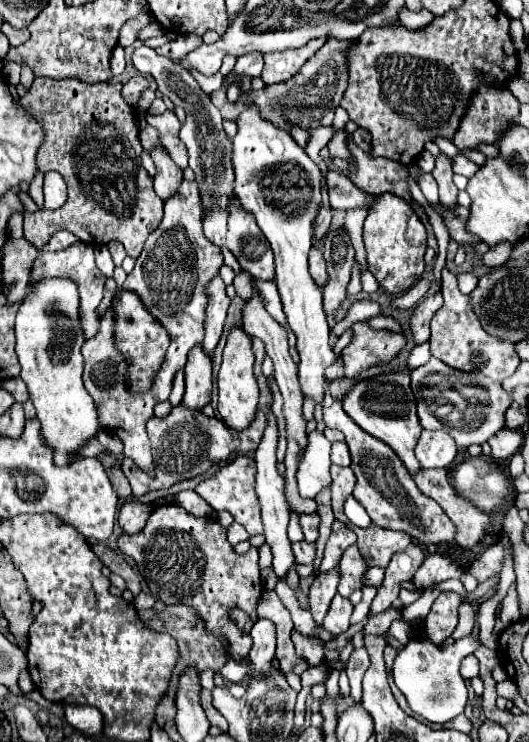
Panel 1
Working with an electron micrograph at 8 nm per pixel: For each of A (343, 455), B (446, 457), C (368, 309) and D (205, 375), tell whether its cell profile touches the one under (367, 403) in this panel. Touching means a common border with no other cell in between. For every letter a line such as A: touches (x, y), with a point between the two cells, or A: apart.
A: apart
B: touches (414, 451)
C: apart
D: apart

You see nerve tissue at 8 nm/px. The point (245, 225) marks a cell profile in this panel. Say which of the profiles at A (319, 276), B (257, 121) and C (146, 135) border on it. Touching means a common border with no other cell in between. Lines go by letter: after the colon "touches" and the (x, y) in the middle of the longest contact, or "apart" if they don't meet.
A: apart
B: touches (261, 230)
C: apart

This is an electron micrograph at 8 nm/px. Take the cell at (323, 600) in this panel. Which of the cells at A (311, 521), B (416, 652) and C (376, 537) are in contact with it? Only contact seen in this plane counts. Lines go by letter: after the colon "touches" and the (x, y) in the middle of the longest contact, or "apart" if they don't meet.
A: apart
B: apart
C: apart

